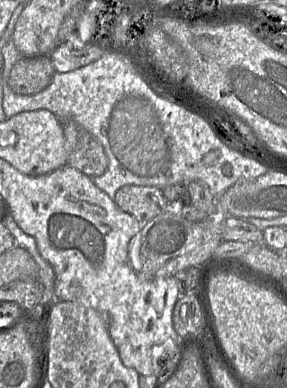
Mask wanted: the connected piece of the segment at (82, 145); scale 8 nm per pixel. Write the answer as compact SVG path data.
M62 121L68 165L91 178L101 176L108 158L101 143L73 121Z

